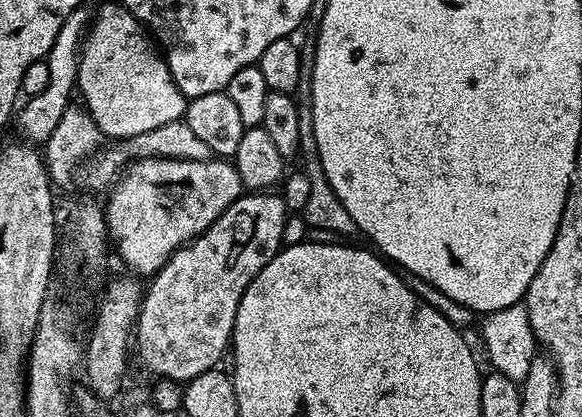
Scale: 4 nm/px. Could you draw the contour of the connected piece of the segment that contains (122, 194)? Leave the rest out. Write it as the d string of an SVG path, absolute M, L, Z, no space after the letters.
M140 157L127 164L110 191L110 202L105 202L104 205L109 240L114 240L114 245L131 274L150 279L162 270L164 263L177 249L205 233L208 226L231 203L243 196L244 186L238 168L226 159L185 161L171 157Z

